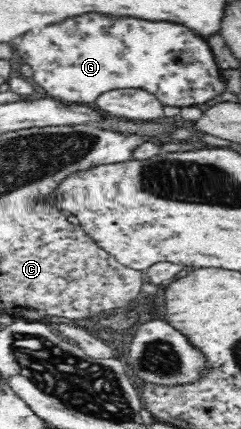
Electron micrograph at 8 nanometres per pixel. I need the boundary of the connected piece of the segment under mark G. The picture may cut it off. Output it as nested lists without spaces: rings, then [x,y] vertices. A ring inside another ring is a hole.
[[[78,17],[74,21],[66,21],[62,25],[50,25],[50,29],[40,29],[38,33],[26,33],[20,43],[16,43],[16,51],[22,57],[22,61],[26,65],[30,65],[33,69],[33,77],[31,81],[38,87],[40,92],[49,95],[52,99],[60,100],[62,103],[65,101],[70,104],[80,105],[93,105],[96,99],[104,93],[113,90],[124,89],[142,89],[144,92],[152,94],[158,102],[166,107],[188,107],[200,104],[207,104],[216,98],[216,95],[224,93],[225,81],[221,78],[220,68],[214,62],[214,55],[210,46],[206,41],[202,41],[202,37],[194,37],[194,33],[190,33],[188,29],[182,29],[180,25],[150,25],[148,21],[106,21],[106,17],[82,17],[82,21],[78,21]]]

